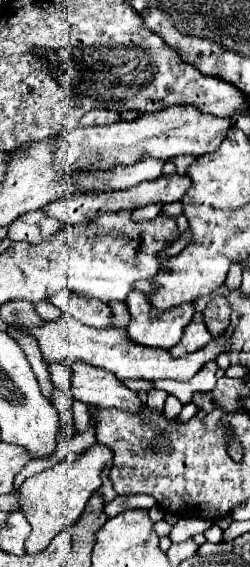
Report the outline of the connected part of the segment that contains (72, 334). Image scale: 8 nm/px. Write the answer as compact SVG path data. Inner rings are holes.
M61 315L59 321L43 321L41 327L23 327L17 329L23 335L35 337L41 357L45 363L63 363L65 367L71 367L73 363L89 363L95 367L109 369L111 373L117 375L117 379L149 379L149 381L159 381L159 379L177 379L177 381L187 381L191 379L209 359L215 359L219 353L229 351L229 341L227 345L221 343L221 337L215 337L207 347L201 351L183 355L179 359L173 359L169 351L165 349L153 349L153 347L143 347L135 345L125 337L123 329L115 327L89 327L69 315Z

